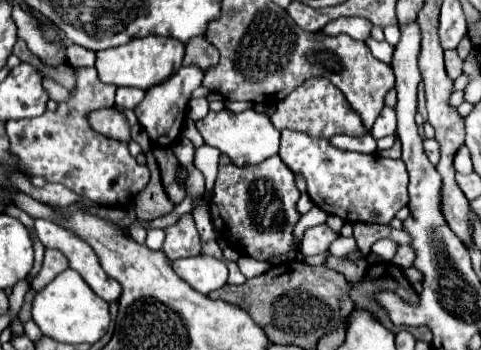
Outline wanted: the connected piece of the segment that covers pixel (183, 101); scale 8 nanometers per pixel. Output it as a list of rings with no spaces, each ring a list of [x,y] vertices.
[[[187,66],[187,68],[179,68],[179,72],[175,72],[163,84],[157,84],[145,92],[145,98],[135,108],[135,114],[137,114],[141,128],[149,134],[149,140],[155,148],[167,148],[167,146],[171,146],[171,142],[175,138],[179,138],[181,126],[187,116],[187,102],[191,98],[191,92],[201,86],[201,80],[203,80],[201,70]]]

